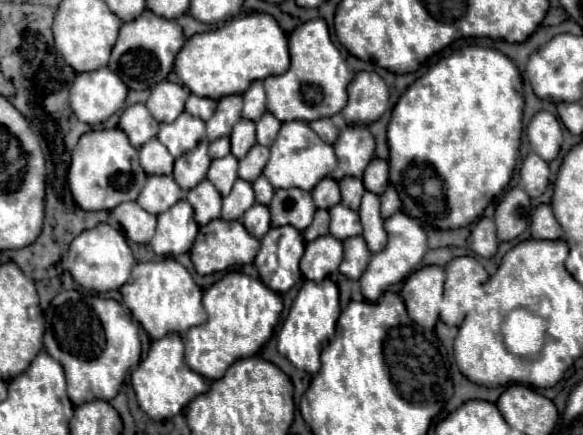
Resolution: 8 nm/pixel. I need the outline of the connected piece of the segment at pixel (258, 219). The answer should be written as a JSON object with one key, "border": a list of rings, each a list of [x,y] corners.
{"border":[[[255,203],[243,215],[243,225],[255,239],[261,239],[267,233],[267,229],[271,229],[271,213],[267,213],[267,205]]]}

